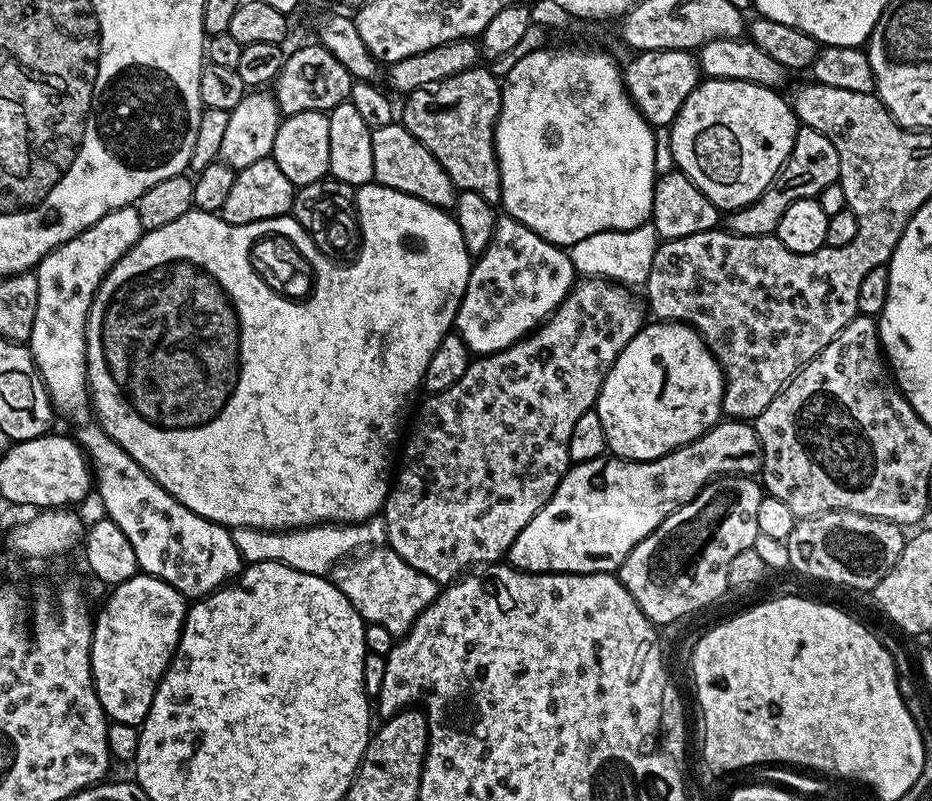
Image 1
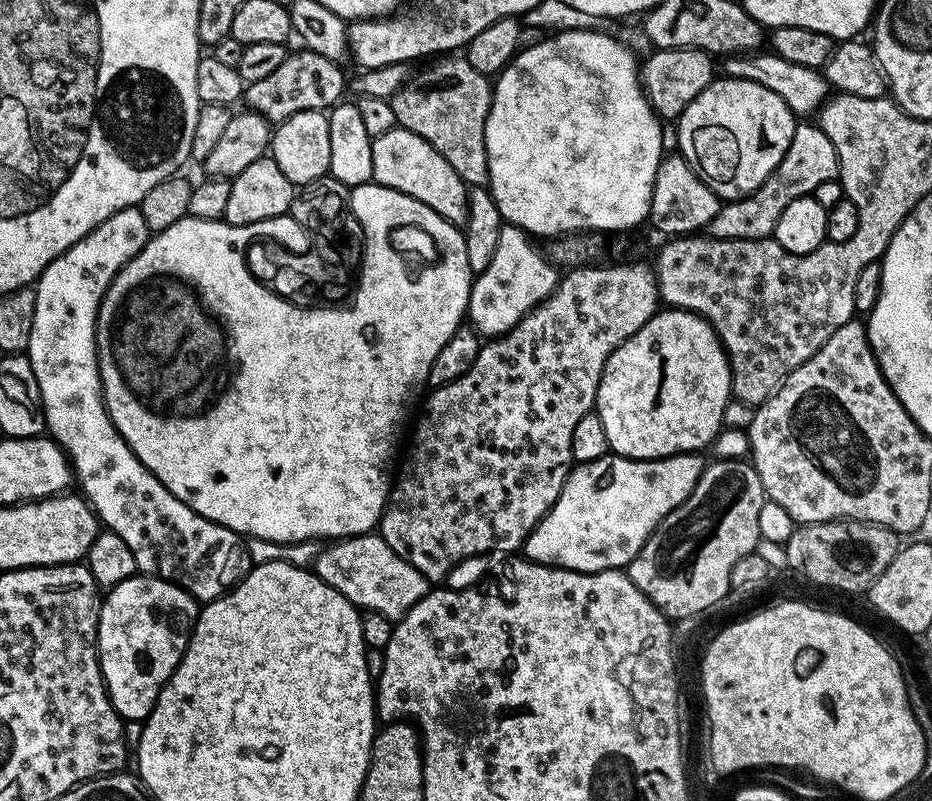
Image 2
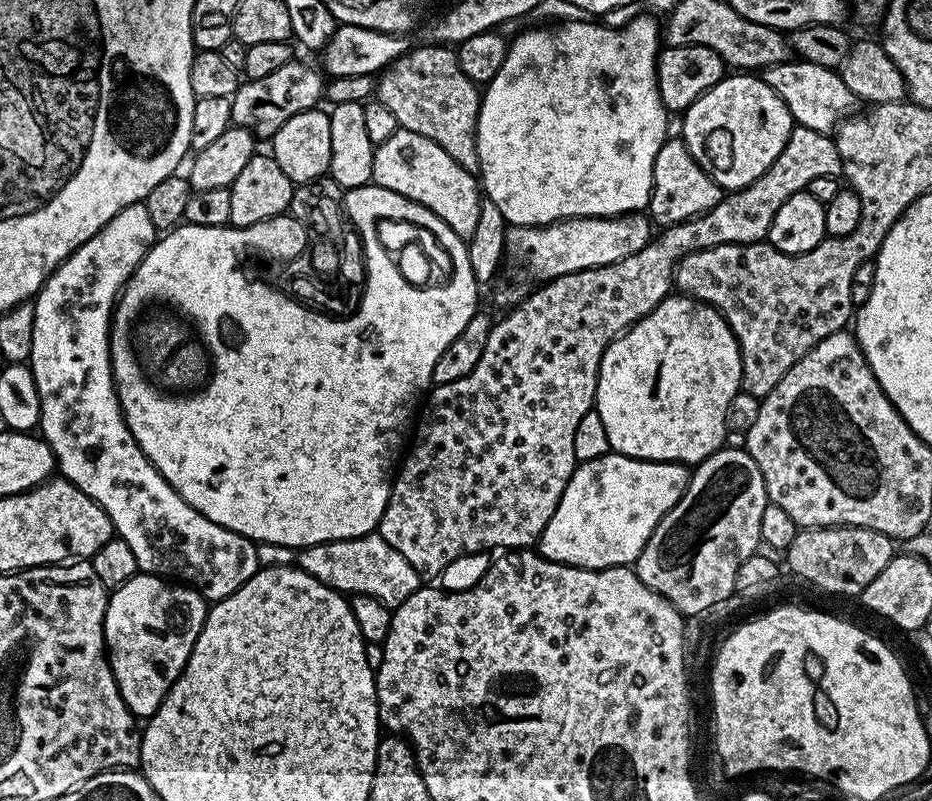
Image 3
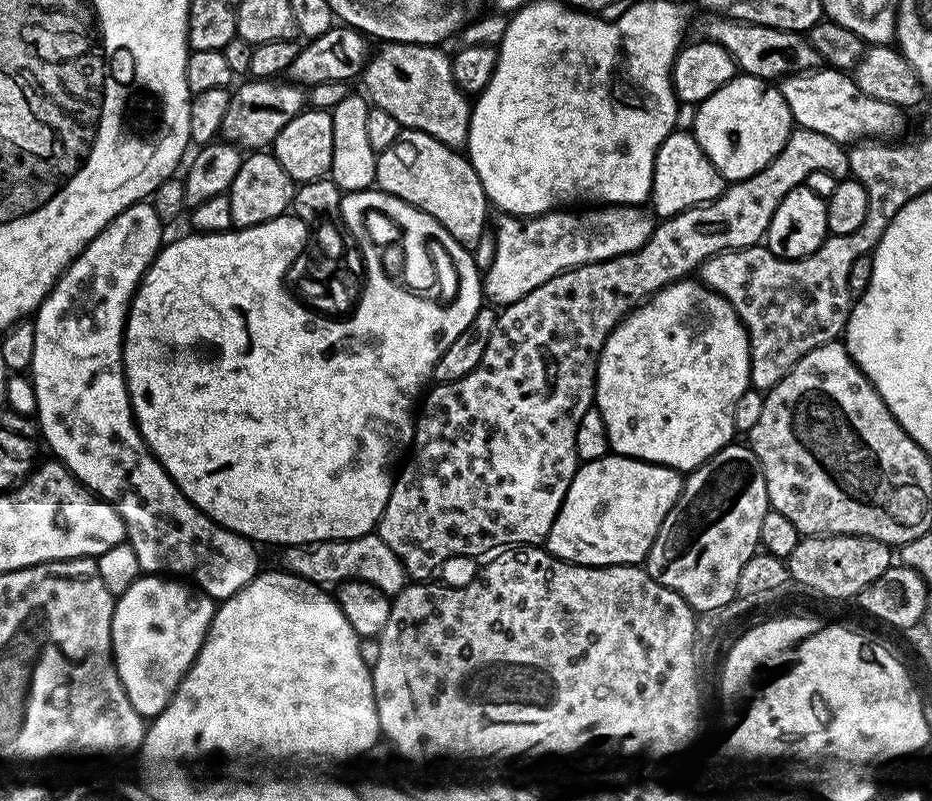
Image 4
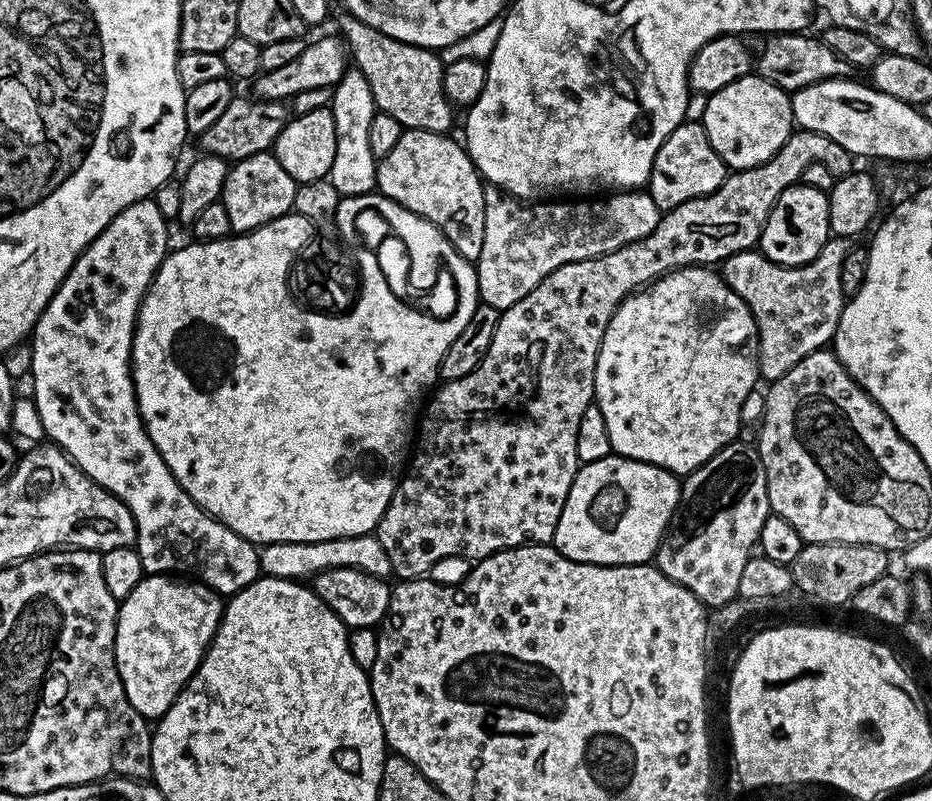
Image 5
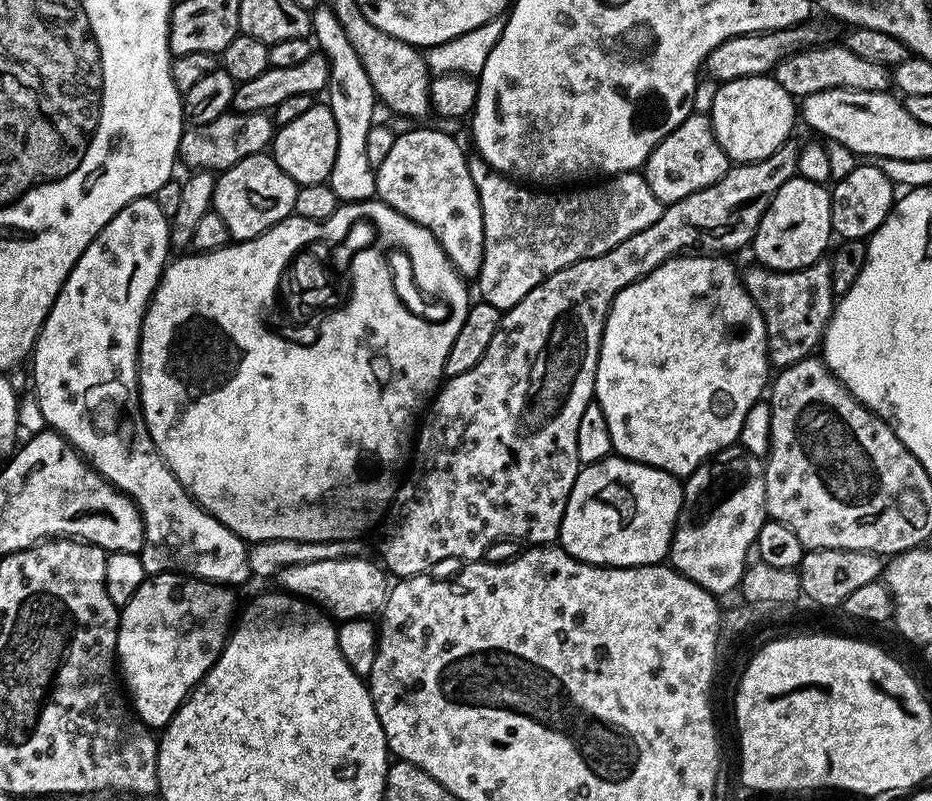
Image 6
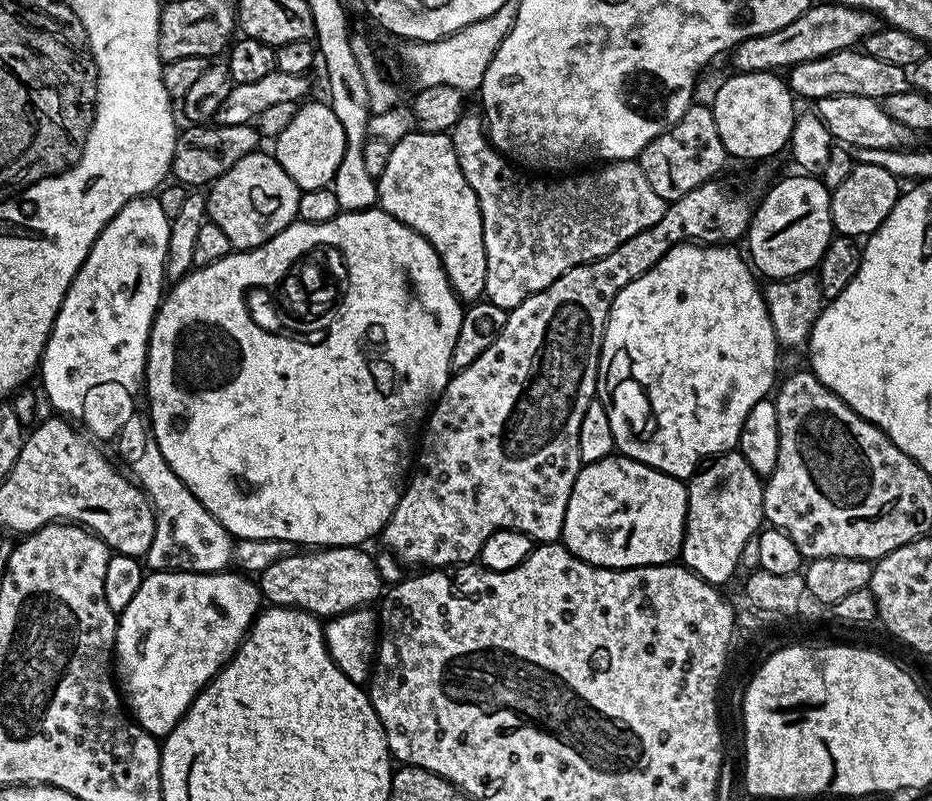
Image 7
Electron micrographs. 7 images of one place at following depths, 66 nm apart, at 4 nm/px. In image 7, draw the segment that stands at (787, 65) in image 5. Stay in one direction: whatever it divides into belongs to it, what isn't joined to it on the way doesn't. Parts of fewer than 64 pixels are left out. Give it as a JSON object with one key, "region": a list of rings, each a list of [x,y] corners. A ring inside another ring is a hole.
{"region":[[[847,48],[834,54],[826,54],[826,58],[814,58],[810,62],[795,64],[787,69],[786,83],[793,97],[815,102],[827,96],[861,96],[871,100],[884,101],[895,92],[906,92],[910,88],[910,76],[898,66],[890,66],[890,62],[881,62],[879,58],[870,58],[862,50]]]}

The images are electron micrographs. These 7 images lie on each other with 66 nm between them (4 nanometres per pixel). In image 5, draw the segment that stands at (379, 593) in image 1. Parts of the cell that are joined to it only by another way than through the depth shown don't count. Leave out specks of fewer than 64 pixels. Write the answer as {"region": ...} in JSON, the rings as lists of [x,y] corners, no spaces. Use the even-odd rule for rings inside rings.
{"region":[[[374,534],[367,536],[343,536],[322,542],[274,542],[259,549],[260,570],[263,575],[283,580],[311,581],[313,576],[331,568],[353,568],[371,576],[388,578],[393,575],[390,554]]]}

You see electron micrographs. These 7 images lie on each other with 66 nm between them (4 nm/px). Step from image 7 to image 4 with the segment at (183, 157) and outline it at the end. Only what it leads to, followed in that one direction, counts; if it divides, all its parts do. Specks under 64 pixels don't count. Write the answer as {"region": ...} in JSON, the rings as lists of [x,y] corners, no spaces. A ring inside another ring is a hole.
{"region":[[[248,78],[243,81],[240,89],[232,92],[230,106],[226,109],[226,118],[222,118],[220,136],[229,144],[235,144],[241,150],[264,150],[275,145],[278,134],[293,120],[299,112],[305,111],[306,92],[299,84],[291,82],[273,82]]]}

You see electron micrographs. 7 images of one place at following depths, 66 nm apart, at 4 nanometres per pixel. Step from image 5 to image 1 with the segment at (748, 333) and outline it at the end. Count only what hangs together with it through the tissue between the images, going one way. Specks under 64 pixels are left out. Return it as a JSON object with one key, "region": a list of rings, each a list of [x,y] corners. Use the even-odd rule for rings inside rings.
{"region":[[[648,322],[640,329],[640,333],[635,336],[628,345],[618,354],[614,366],[606,374],[602,382],[602,390],[596,399],[594,411],[598,418],[602,418],[602,430],[606,434],[608,443],[607,451],[613,456],[618,456],[622,460],[656,460],[664,456],[667,452],[672,452],[684,444],[694,442],[703,432],[708,432],[715,424],[721,423],[722,420],[722,398],[724,397],[724,371],[720,364],[712,357],[712,351],[704,345],[704,340],[696,329],[689,324],[677,324],[675,322]]]}

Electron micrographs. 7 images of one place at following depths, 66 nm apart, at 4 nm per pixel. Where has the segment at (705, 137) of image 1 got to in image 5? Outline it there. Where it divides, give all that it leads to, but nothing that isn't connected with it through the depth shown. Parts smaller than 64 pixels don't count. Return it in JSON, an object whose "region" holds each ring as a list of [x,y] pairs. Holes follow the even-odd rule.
{"region":[[[749,74],[730,82],[722,90],[711,93],[702,121],[710,146],[729,169],[753,168],[769,163],[780,147],[789,143],[794,131],[792,101],[783,88],[766,78]]]}

